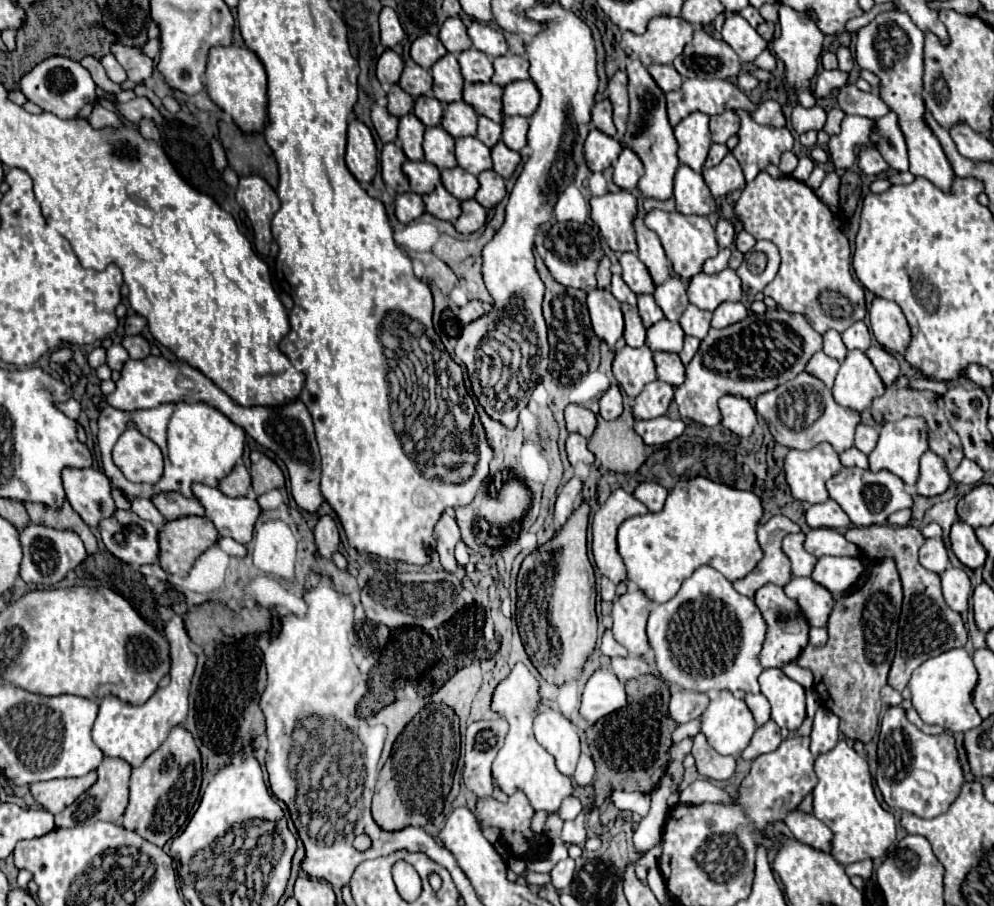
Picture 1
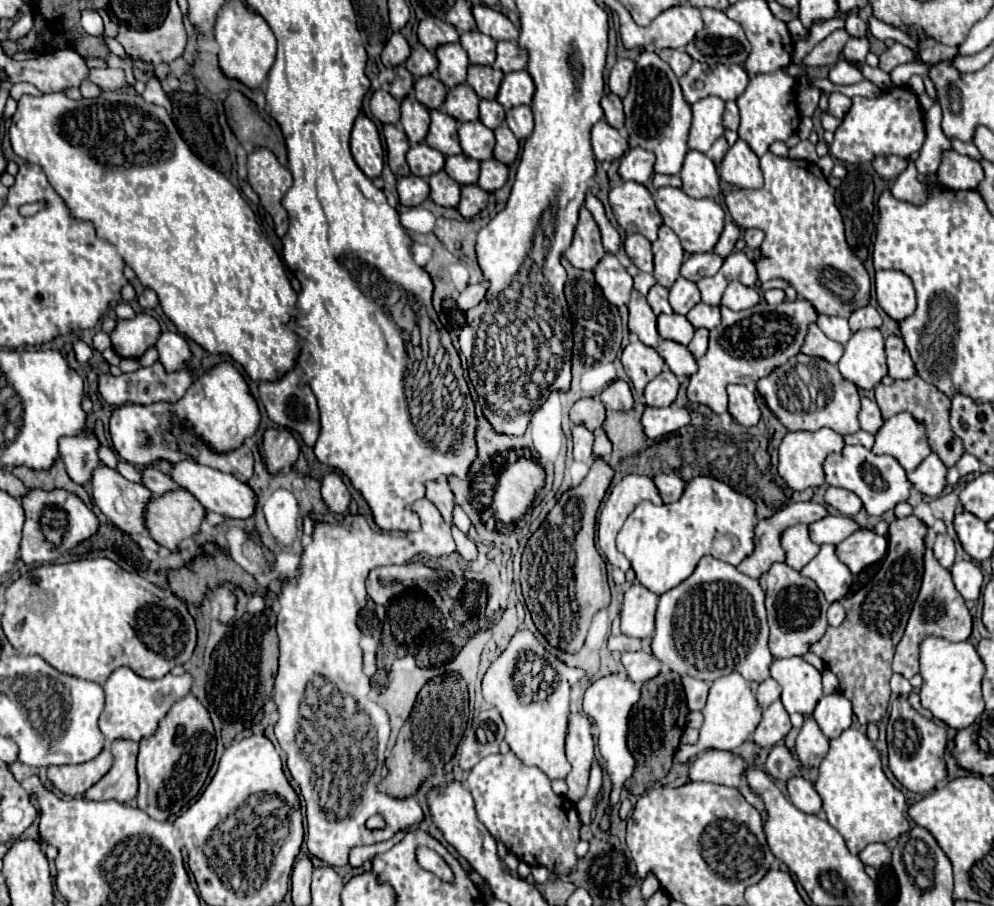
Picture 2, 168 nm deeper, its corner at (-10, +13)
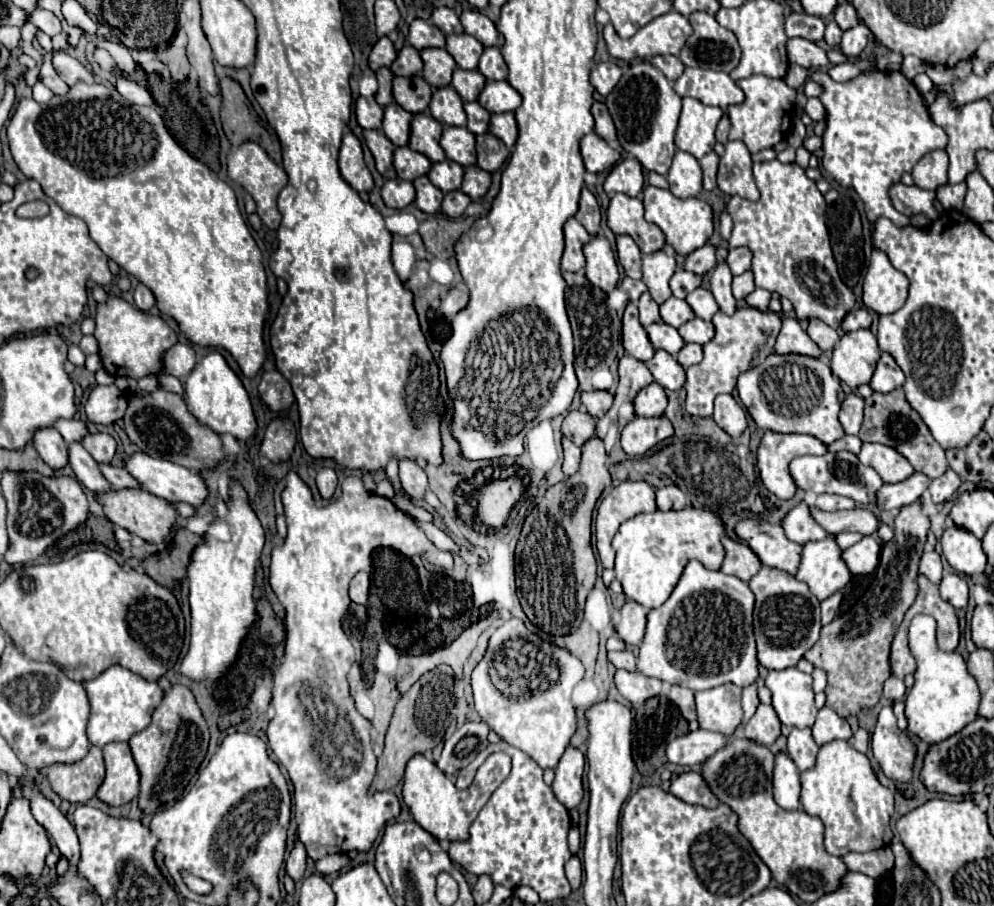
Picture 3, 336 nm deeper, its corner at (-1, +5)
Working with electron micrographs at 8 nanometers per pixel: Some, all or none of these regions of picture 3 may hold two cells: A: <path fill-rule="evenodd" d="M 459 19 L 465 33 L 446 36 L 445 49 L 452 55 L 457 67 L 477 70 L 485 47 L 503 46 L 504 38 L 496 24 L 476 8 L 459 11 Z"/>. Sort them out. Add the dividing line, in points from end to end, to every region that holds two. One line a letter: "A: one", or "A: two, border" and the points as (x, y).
A: two, border (465, 32), (471, 34), (484, 47)

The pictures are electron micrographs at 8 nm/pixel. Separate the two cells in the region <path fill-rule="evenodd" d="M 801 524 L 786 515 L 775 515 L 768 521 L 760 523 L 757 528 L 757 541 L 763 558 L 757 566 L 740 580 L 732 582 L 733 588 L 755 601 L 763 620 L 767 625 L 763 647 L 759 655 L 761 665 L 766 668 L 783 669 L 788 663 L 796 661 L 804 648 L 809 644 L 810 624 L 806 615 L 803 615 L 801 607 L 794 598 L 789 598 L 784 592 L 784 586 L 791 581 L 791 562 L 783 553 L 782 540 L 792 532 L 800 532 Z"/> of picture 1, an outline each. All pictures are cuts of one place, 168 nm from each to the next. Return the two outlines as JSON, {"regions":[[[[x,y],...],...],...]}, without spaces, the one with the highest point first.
{"regions":[[[[775,515],[760,523],[757,528],[757,541],[763,551],[763,558],[745,578],[732,582],[733,588],[739,594],[753,599],[756,590],[765,584],[781,587],[787,585],[792,578],[791,562],[783,553],[782,540],[787,534],[800,532],[801,529],[801,524],[795,523],[786,515]]],[[[765,584],[756,590],[752,599],[758,606],[767,625],[763,647],[759,655],[761,665],[766,668],[783,669],[788,663],[796,661],[804,648],[809,644],[810,624],[806,615],[794,598],[789,598],[784,587],[776,584]]]]}

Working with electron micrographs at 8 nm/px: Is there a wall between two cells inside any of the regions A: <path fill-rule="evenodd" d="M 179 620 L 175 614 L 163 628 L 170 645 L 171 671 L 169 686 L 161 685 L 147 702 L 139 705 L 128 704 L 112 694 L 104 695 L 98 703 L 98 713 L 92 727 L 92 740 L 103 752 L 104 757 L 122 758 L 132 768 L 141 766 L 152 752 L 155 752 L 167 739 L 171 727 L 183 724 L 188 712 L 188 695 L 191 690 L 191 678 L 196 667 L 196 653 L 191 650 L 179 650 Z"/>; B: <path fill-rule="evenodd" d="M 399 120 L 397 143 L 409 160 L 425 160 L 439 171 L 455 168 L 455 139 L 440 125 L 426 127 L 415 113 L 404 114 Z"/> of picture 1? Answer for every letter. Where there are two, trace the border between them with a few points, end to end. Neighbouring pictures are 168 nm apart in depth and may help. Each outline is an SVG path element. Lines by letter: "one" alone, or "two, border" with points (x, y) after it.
A: one
B: two, border (425, 126), (421, 143), (424, 159)

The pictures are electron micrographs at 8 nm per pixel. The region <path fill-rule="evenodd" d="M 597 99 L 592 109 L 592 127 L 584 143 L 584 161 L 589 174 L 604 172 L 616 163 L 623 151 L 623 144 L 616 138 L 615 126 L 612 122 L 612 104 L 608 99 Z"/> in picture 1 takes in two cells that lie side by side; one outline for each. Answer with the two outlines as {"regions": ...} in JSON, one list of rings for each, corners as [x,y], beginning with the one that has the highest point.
{"regions":[[[[597,99],[592,109],[592,125],[596,130],[607,134],[607,136],[616,137],[617,130],[612,122],[612,104],[608,99]]],[[[590,127],[589,135],[584,143],[584,161],[589,168],[589,174],[604,172],[616,163],[623,151],[623,144],[619,138],[607,136],[595,127]]]]}

